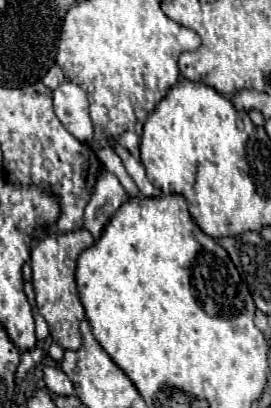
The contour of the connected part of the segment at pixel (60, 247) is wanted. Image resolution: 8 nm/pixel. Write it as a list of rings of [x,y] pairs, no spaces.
[[[78,229],[70,233],[58,233],[58,235],[46,235],[38,241],[38,245],[32,247],[32,285],[36,291],[36,307],[46,319],[50,327],[52,339],[62,349],[78,349],[80,347],[80,321],[84,319],[84,307],[78,299],[76,281],[74,281],[74,269],[78,255],[92,247],[94,239],[90,231]]]

